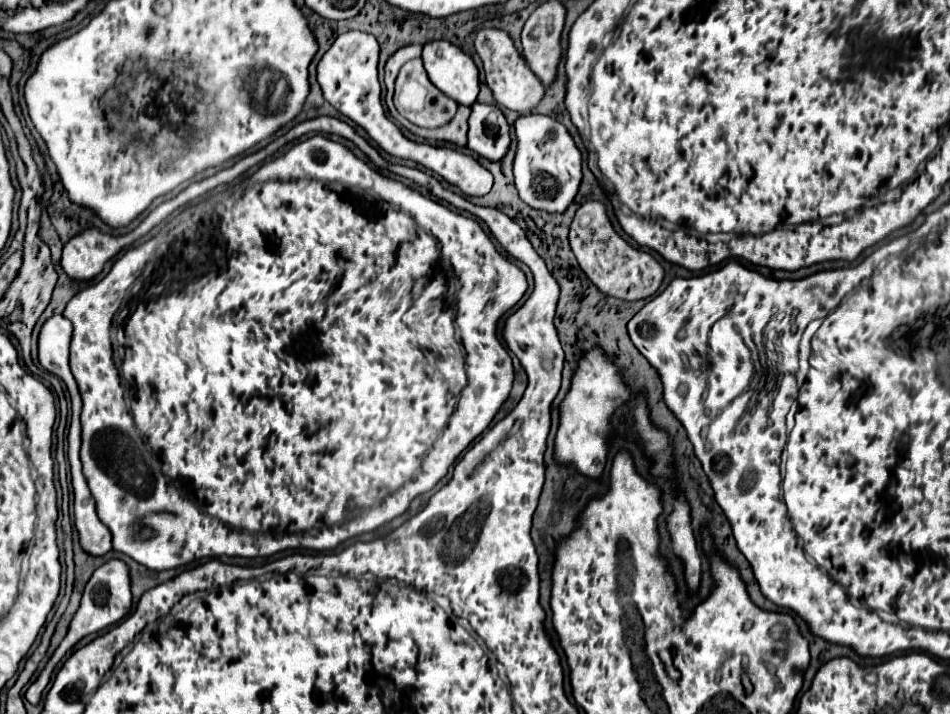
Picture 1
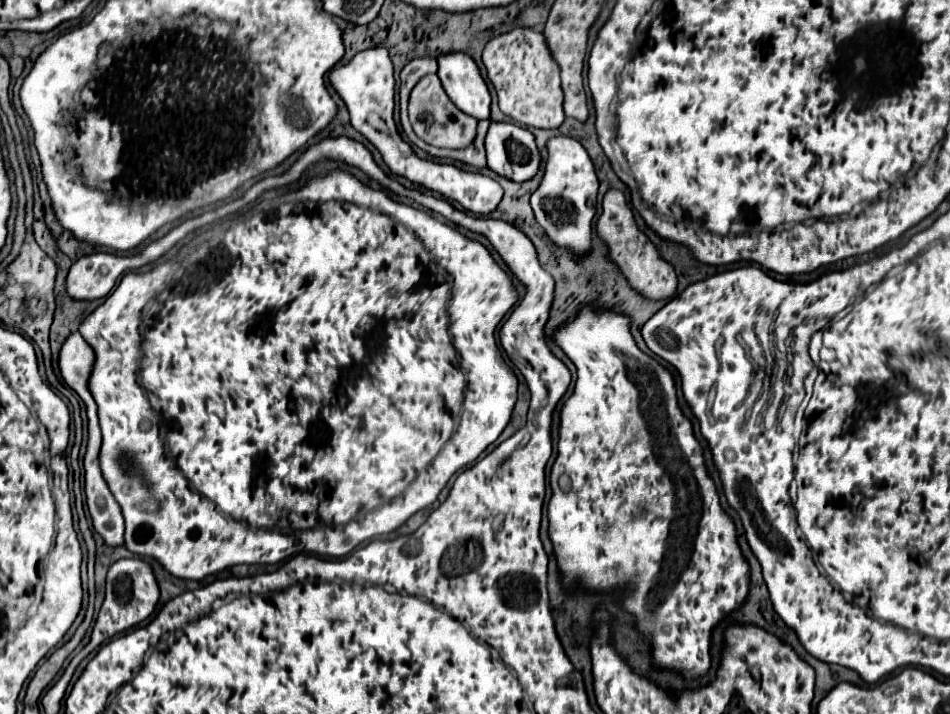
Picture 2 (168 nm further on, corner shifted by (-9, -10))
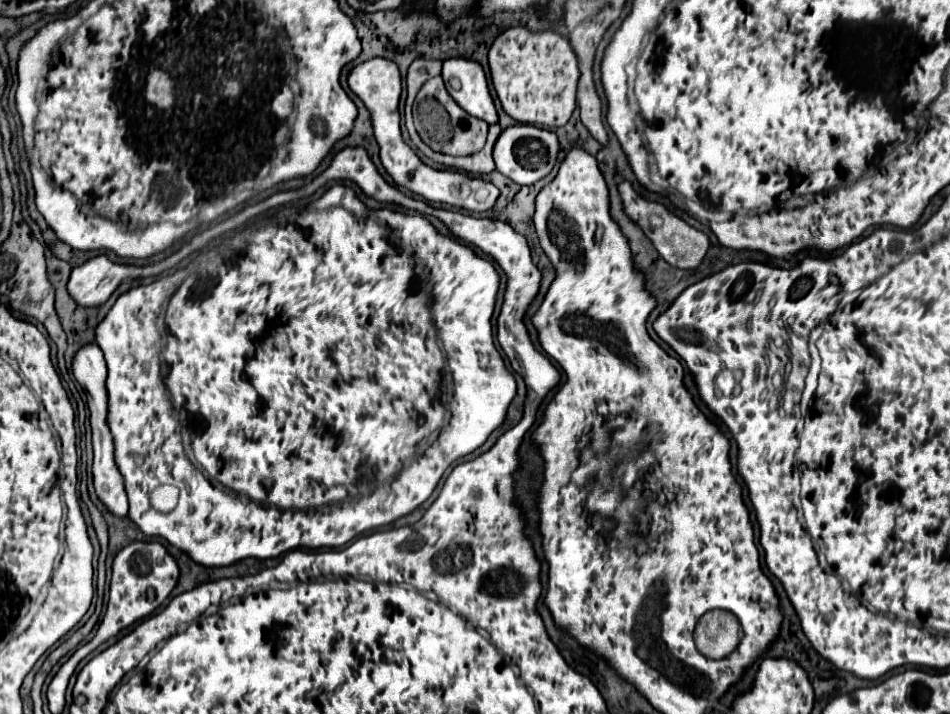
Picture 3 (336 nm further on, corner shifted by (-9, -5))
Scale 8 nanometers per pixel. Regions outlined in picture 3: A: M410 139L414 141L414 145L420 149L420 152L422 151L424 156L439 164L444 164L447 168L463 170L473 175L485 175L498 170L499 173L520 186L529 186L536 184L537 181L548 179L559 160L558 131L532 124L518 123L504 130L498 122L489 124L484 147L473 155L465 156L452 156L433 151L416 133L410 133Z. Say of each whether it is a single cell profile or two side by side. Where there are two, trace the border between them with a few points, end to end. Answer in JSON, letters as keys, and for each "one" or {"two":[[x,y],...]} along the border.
{"A":{"two":[[502,130],[496,137],[491,152],[495,169]]}}

